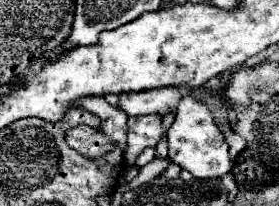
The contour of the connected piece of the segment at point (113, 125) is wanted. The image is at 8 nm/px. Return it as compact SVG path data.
M84 97L80 105L98 115L102 125L98 129L88 125L78 125L66 131L66 141L72 149L82 153L84 157L104 157L114 147L126 151L126 129L128 115L122 109L112 107L104 97Z

